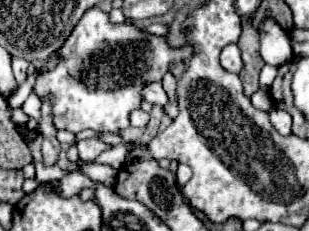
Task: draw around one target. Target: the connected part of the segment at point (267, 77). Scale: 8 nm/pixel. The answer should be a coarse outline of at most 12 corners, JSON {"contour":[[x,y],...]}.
{"contour":[[266,65],[260,73],[260,89],[268,91],[274,77],[276,67]]}

